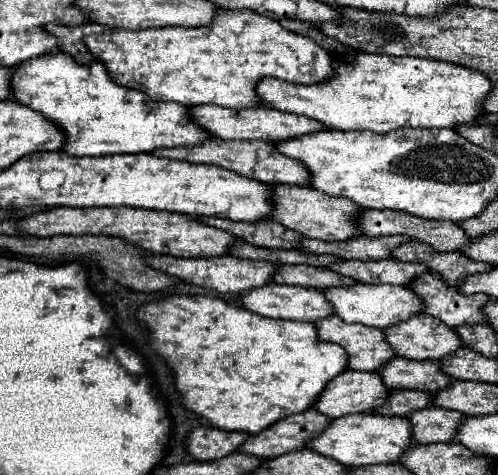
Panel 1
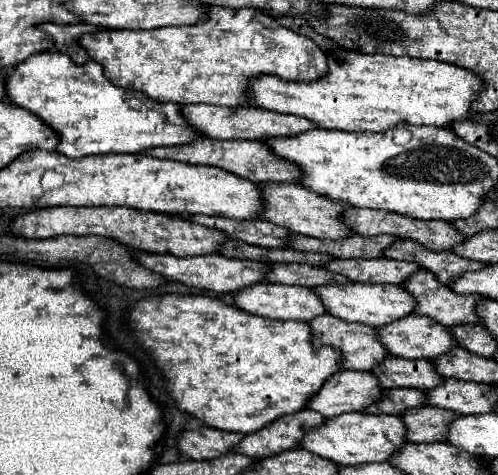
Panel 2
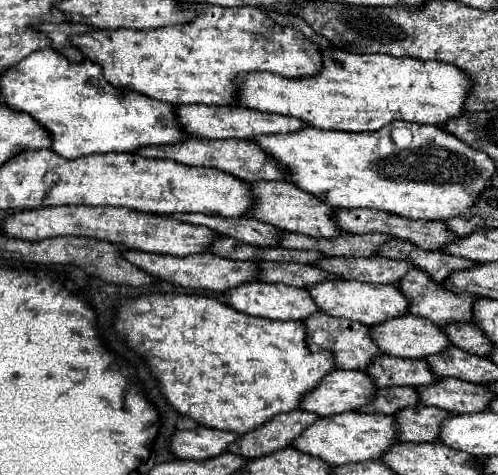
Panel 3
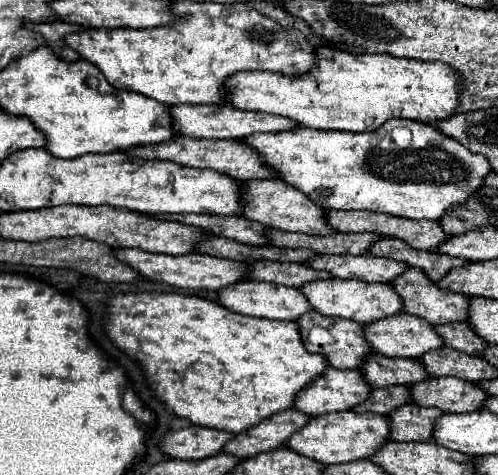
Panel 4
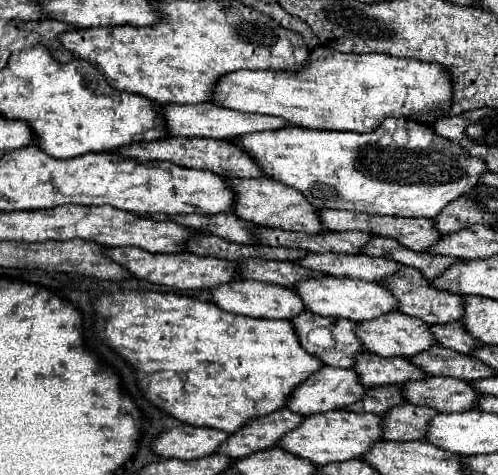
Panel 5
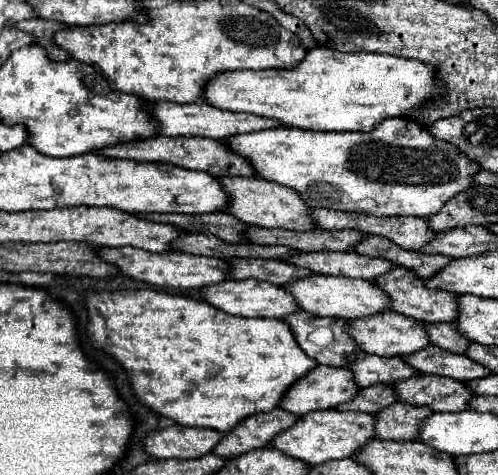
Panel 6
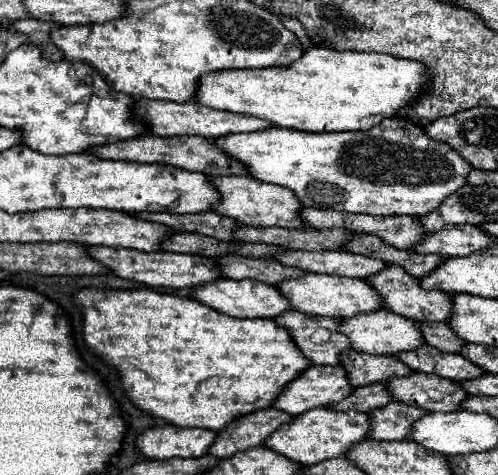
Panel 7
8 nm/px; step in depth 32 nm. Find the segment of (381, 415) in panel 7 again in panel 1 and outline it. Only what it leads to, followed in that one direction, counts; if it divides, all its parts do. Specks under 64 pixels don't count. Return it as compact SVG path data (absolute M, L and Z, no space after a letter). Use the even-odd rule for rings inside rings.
M426 408L420 412L410 412L406 416L408 422L412 422L412 440L418 444L434 444L434 442L452 442L458 422L464 418L464 414L446 410L446 408Z

